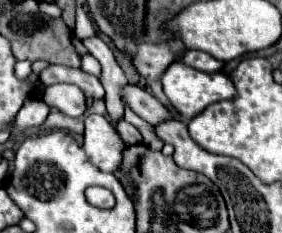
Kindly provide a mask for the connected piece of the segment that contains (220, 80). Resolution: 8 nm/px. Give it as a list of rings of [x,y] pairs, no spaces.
[[[176,62],[164,72],[162,86],[172,106],[184,118],[194,118],[210,104],[234,98],[236,88],[228,78],[224,72],[206,74]]]

